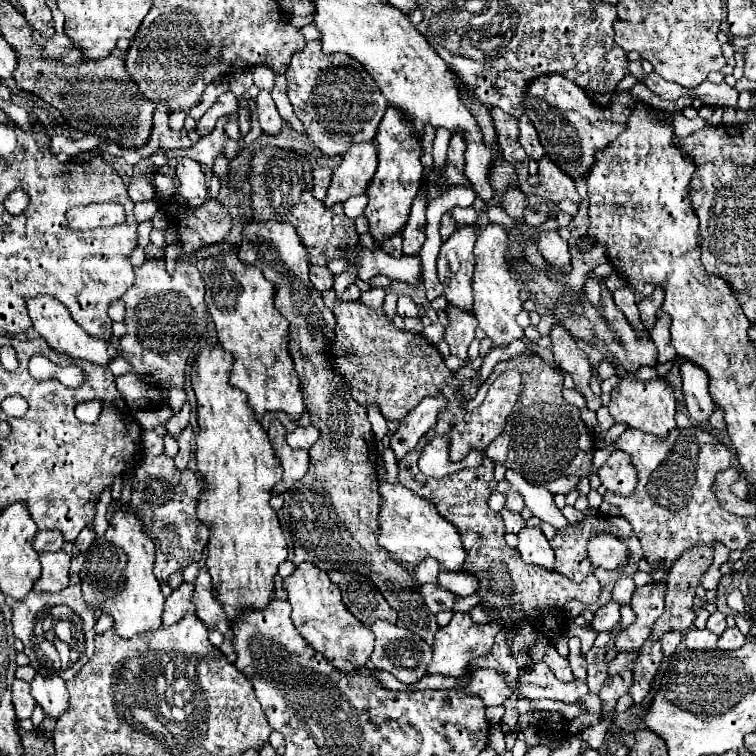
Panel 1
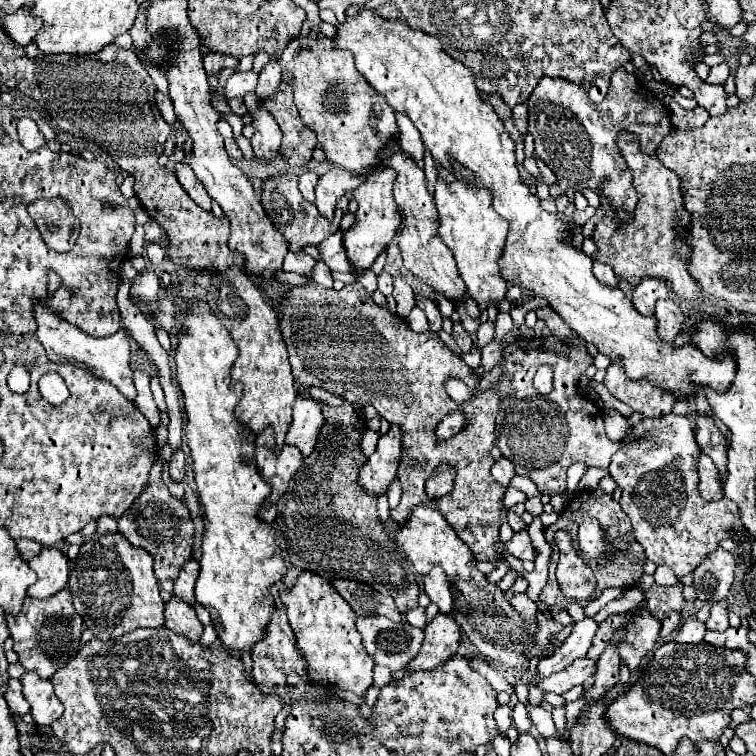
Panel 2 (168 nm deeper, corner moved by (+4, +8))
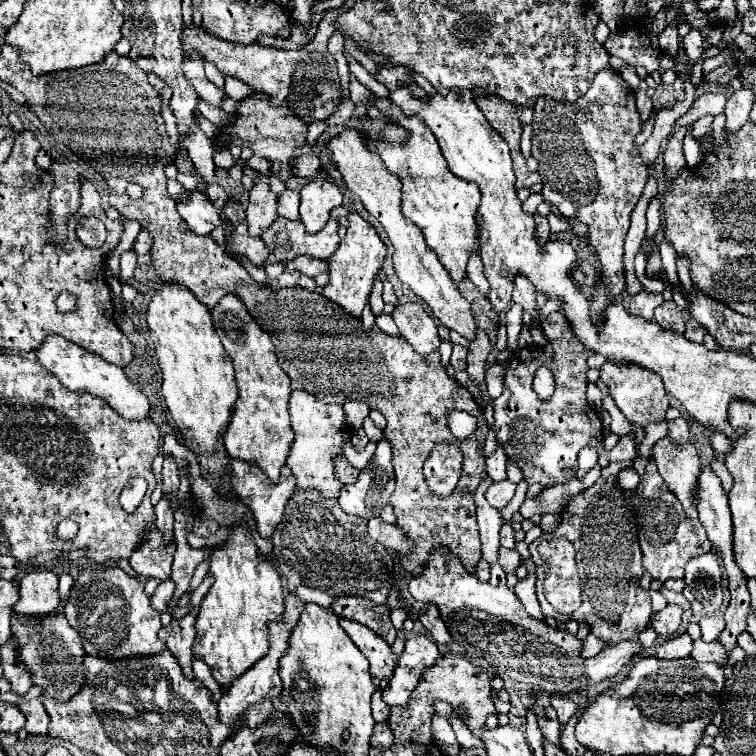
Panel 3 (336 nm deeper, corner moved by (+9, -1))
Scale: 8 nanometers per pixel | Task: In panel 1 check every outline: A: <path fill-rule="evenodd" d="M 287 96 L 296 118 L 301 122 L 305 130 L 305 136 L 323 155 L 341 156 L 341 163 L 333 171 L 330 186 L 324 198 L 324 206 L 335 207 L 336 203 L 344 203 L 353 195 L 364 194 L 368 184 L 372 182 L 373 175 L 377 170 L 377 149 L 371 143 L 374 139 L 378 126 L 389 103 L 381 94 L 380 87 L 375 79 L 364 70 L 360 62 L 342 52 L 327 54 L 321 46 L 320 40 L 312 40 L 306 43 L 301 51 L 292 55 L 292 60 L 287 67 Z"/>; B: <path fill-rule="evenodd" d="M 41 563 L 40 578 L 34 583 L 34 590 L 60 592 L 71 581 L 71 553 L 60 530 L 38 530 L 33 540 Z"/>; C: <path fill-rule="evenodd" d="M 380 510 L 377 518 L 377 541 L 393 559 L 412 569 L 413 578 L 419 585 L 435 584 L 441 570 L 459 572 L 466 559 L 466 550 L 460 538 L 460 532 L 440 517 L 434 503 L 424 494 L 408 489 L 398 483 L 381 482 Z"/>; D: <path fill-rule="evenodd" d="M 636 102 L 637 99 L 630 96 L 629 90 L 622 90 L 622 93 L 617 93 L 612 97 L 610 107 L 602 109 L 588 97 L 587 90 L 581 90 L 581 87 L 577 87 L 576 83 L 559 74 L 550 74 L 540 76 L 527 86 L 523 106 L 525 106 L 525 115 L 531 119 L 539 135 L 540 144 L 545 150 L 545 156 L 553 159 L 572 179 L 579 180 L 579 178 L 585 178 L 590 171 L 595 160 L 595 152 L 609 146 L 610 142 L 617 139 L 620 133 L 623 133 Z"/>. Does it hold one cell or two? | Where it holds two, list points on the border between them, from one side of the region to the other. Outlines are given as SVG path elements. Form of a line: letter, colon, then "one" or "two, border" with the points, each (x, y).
A: two, border (370, 142), (353, 143), (343, 153), (343, 156)
B: two, border (66, 549), (52, 551), (38, 552)
C: two, border (410, 567), (424, 558), (432, 557), (441, 569)
D: one

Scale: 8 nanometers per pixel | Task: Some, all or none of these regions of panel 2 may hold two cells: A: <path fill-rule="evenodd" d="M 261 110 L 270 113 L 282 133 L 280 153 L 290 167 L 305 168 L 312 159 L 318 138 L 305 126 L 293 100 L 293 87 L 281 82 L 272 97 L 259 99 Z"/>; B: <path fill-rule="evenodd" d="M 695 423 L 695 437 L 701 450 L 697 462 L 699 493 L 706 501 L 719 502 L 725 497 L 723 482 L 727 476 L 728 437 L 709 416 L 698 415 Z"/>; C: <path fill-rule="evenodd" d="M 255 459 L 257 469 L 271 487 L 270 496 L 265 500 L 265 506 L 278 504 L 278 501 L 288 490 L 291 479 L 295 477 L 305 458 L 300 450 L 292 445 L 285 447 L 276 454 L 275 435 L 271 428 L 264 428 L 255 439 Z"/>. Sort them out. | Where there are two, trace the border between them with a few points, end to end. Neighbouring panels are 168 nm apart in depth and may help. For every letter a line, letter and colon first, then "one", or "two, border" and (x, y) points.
A: one
B: two, border (701, 452), (709, 457), (716, 469), (717, 475), (723, 480)
C: one

